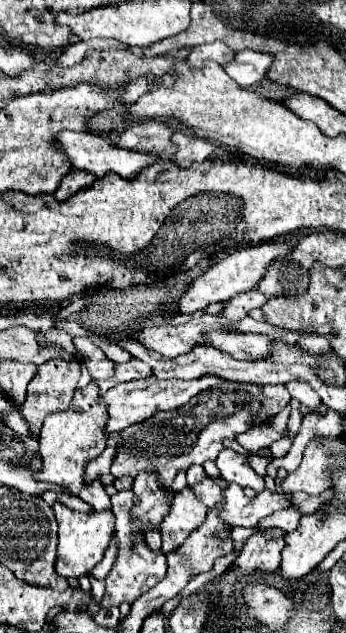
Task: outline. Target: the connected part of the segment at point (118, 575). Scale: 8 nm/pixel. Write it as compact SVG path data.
M132 490L118 492L118 494L112 496L112 512L116 516L116 532L114 532L114 536L118 538L120 552L118 552L114 568L110 570L110 574L106 578L106 594L104 594L102 606L118 606L122 602L132 604L136 598L140 598L144 592L148 592L156 582L160 582L162 576L166 574L166 556L160 550L156 550L156 552L150 550L146 546L146 542L142 542L142 540L138 540L138 544L132 548L130 508L132 508Z

